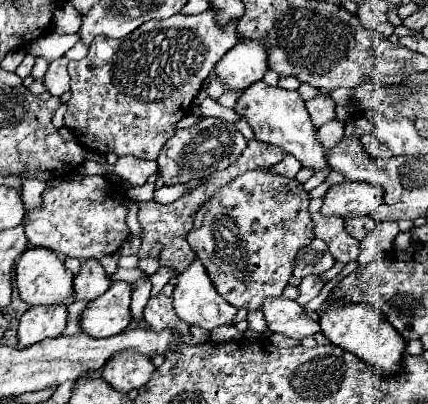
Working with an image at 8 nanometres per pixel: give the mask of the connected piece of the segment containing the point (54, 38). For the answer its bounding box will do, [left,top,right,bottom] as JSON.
[28,32,79,62]

